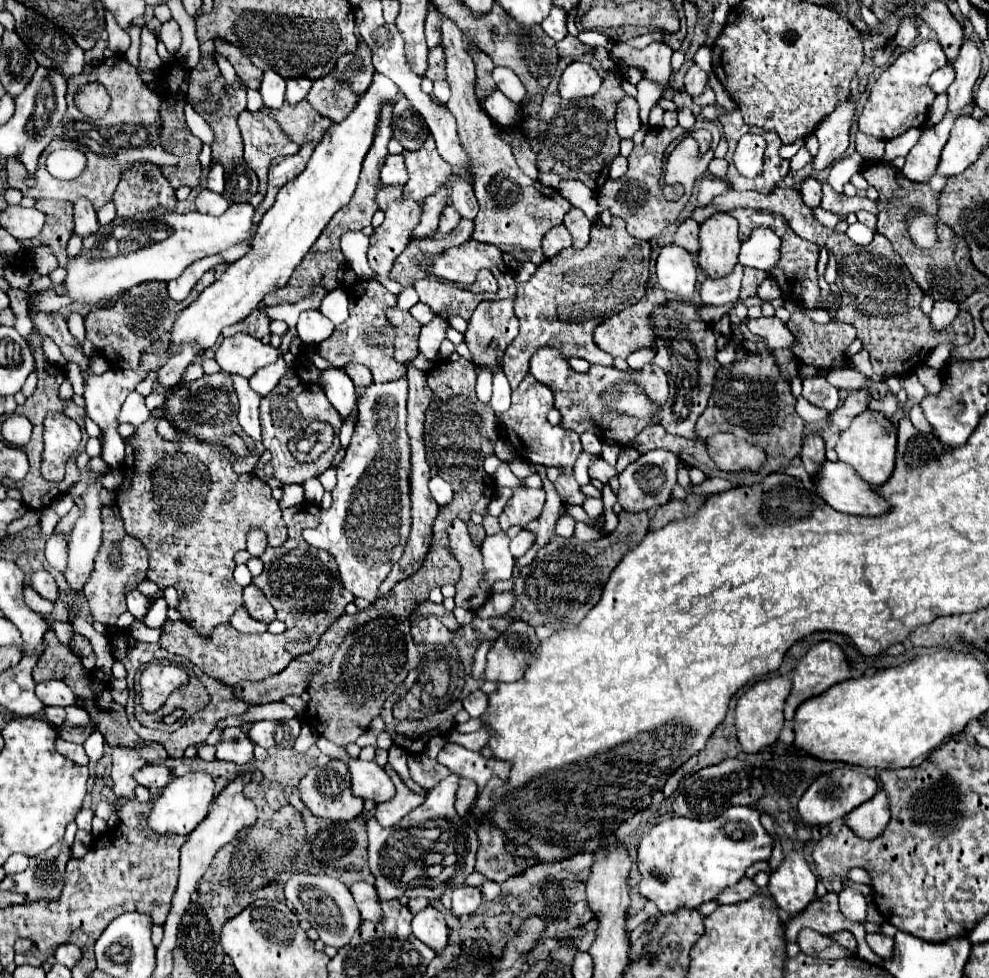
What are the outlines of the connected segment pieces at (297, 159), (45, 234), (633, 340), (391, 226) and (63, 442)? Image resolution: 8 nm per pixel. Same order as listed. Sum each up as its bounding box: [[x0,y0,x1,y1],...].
[[255,142,315,222],[21,198,73,266],[595,286,669,358],[367,186,421,278],[43,414,81,482]]

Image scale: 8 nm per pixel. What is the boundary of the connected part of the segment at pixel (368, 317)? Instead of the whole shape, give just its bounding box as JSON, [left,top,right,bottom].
[319,278,405,382]

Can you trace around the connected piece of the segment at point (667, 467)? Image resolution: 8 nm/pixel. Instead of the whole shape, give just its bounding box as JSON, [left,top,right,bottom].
[617,450,679,512]

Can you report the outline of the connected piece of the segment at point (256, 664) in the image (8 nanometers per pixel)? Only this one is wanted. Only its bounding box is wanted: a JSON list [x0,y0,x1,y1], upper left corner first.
[159,620,306,686]

